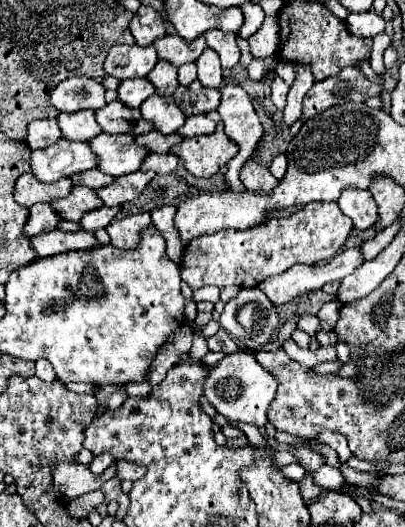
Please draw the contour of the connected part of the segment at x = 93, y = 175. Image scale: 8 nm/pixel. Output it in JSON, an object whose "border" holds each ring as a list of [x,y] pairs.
{"border":[[[90,169],[90,171],[82,171],[76,173],[74,177],[70,177],[74,181],[74,185],[86,185],[90,189],[102,189],[106,185],[110,185],[116,177],[110,177],[106,173],[102,173],[100,169]]]}

